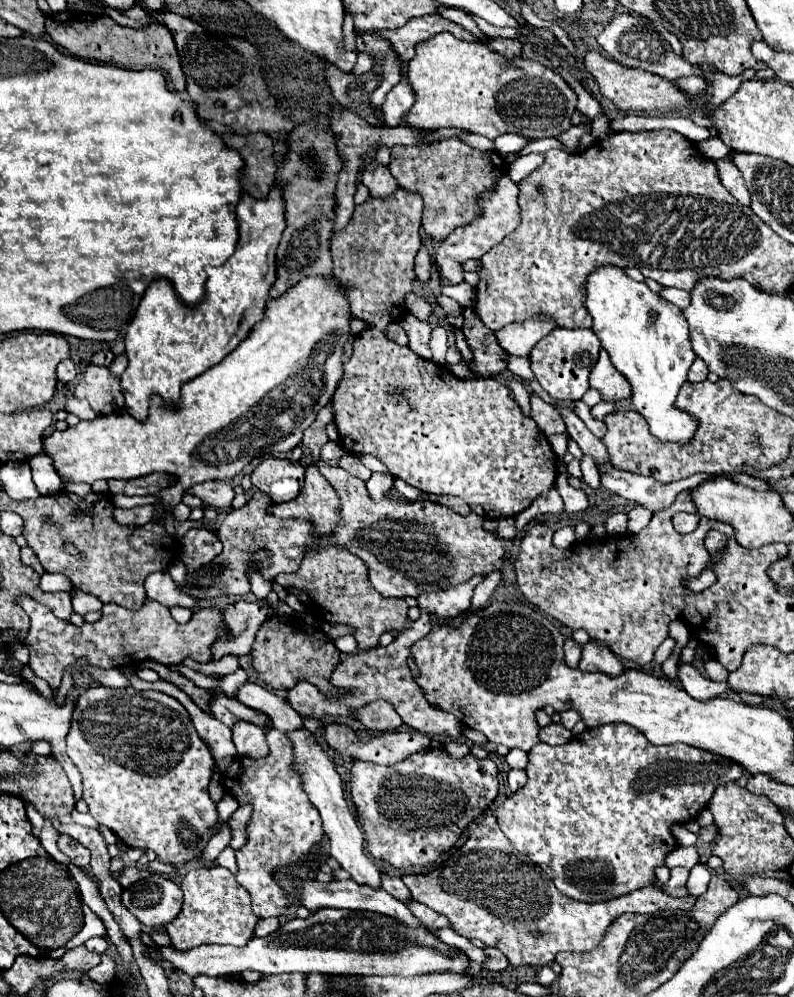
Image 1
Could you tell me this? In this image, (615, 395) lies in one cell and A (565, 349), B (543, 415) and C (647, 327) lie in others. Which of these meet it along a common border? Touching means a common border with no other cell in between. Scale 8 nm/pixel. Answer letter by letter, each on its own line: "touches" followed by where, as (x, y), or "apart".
A: touches (592, 367)
B: apart
C: touches (617, 370)

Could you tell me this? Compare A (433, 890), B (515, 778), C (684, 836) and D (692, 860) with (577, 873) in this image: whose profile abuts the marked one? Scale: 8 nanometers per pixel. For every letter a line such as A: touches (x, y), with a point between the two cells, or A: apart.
A: touches (551, 877)
B: touches (524, 783)
C: touches (673, 833)
D: touches (669, 853)

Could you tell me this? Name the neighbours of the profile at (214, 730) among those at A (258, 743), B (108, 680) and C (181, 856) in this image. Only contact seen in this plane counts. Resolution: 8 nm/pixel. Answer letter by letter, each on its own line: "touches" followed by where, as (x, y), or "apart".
A: touches (233, 741)
B: touches (126, 675)
C: touches (179, 703)

